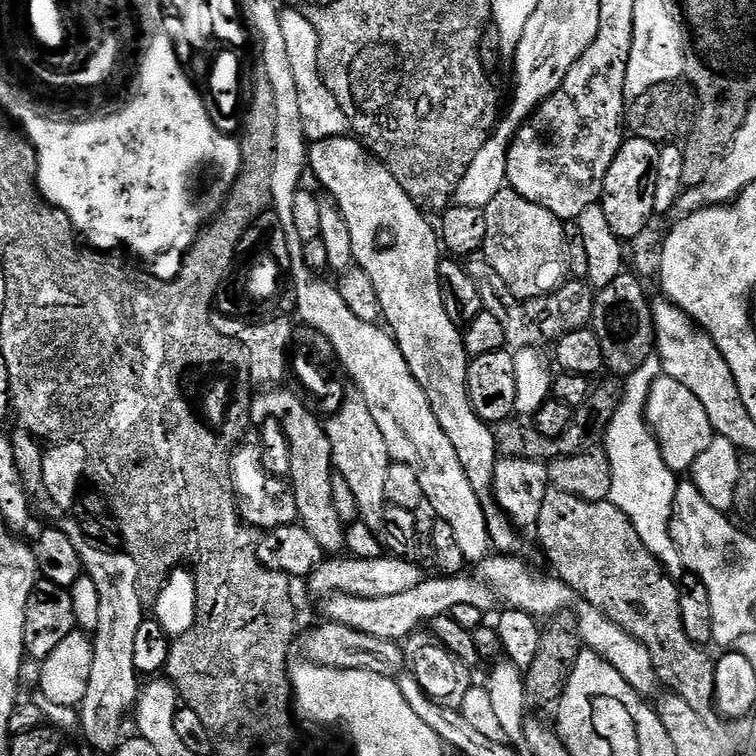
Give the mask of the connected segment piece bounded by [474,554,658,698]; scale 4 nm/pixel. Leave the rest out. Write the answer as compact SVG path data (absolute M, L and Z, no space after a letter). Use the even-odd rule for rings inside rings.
M489 554L486 559L479 561L475 565L475 579L481 584L488 585L492 593L496 596L497 601L503 602L508 608L517 608L523 612L537 618L547 618L556 612L567 612L574 609L576 621L580 627L580 642L587 651L601 656L630 686L639 696L652 698L657 695L658 681L654 662L650 662L650 653L644 651L642 642L622 630L618 622L610 622L602 610L590 606L590 602L578 599L576 591L570 586L566 586L555 575L547 574L543 576L540 572L535 572L530 565L524 560L519 560L516 554ZM576 604L576 605L575 605ZM656 692L656 693L655 693Z

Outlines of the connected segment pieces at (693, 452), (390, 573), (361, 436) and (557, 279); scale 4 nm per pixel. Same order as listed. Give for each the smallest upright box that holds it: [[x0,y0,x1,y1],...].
[[645,375,713,474],[306,554,426,598],[326,390,394,533],[483,186,569,302]]

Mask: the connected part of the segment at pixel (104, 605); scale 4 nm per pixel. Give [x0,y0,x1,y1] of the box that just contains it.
[62,519,144,754]

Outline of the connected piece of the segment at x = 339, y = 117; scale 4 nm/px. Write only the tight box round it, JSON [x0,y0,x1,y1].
[280,7,349,141]

